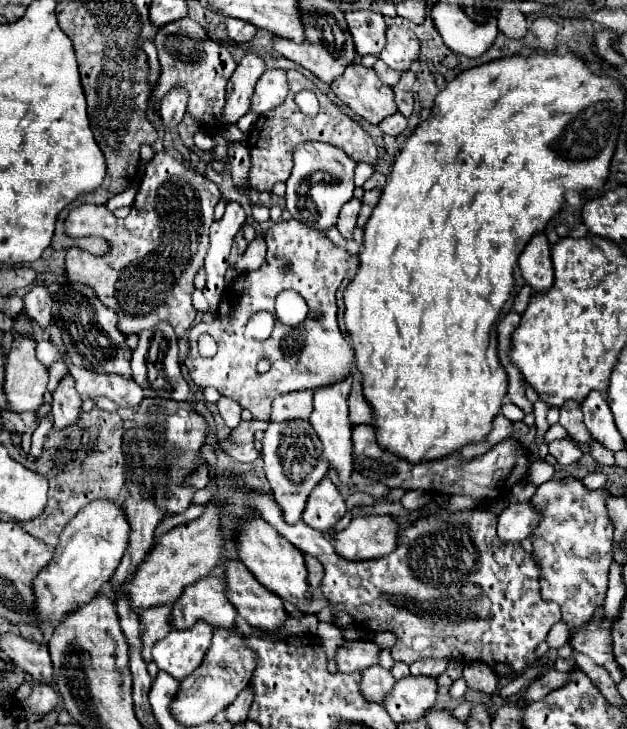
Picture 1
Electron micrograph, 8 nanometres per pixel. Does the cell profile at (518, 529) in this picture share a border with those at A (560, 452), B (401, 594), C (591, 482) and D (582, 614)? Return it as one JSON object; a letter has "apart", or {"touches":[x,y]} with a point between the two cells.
{"A":"apart","B":{"touches":[498,534]},"C":"apart","D":{"touches":[540,516]}}

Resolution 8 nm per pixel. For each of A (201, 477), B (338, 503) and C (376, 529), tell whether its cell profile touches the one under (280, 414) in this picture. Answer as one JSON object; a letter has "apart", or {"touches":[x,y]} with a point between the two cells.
{"A":"apart","B":"apart","C":"apart"}

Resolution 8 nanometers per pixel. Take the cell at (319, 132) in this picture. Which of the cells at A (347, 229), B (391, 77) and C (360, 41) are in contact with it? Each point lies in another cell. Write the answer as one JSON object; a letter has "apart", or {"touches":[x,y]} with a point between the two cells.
{"A":"apart","B":"apart","C":"apart"}

